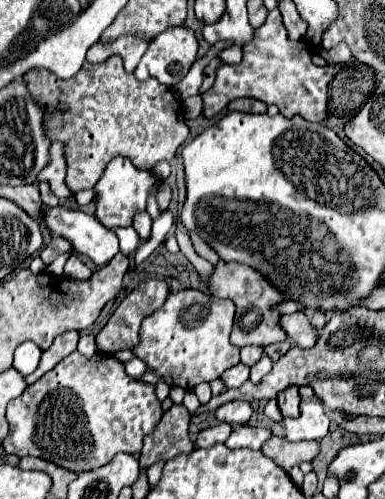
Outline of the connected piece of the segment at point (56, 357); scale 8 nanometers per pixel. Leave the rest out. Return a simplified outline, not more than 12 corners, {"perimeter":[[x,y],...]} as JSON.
{"perimeter":[[78,333],[58,335],[42,353],[40,365],[24,381],[32,385],[66,355],[76,351]]}

